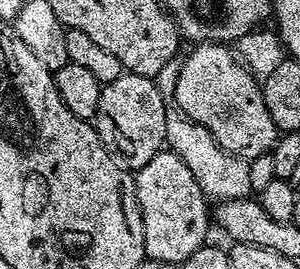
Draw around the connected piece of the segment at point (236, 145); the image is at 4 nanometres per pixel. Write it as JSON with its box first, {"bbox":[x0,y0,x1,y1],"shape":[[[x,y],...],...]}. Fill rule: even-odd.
{"bbox":[172,42,279,161],"shape":[[[198,42],[183,59],[172,97],[178,103],[177,111],[190,120],[202,124],[216,138],[226,152],[250,161],[269,152],[278,141],[279,131],[264,106],[261,83],[238,59],[235,49],[224,44]]]}

